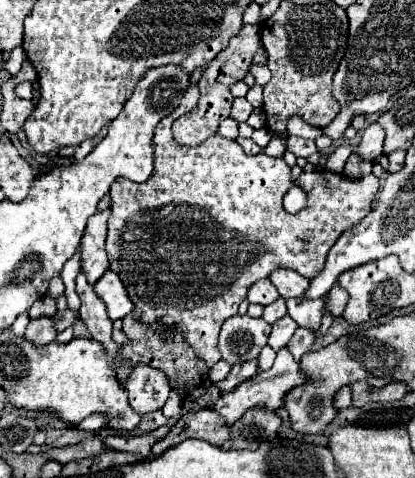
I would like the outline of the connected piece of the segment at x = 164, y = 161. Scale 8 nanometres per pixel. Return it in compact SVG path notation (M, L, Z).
M191 86L183 96L181 106L163 118L155 128L155 172L143 184L119 178L111 186L111 218L107 234L107 254L111 270L123 280L135 308L143 312L143 324L155 324L163 320L167 326L179 326L185 332L187 342L213 366L221 360L217 338L221 324L237 314L239 304L245 300L253 282L269 278L275 268L297 270L305 278L315 278L323 266L327 252L339 240L339 234L359 224L369 212L379 192L379 178L369 174L359 180L345 178L329 170L315 170L299 176L299 188L307 192L307 206L297 214L283 210L283 196L291 186L291 168L283 158L271 158L267 154L247 156L235 140L219 134L209 136L203 144L191 148L175 142L171 124L185 112L191 112L199 102L199 90Z

